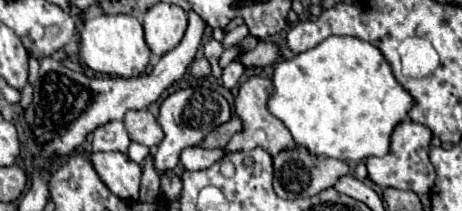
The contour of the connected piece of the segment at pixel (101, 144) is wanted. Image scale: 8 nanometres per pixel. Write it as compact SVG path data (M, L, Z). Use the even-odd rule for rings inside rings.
M108 122L94 130L94 142L92 142L94 152L108 152L108 150L128 152L128 146L130 138L122 122Z

